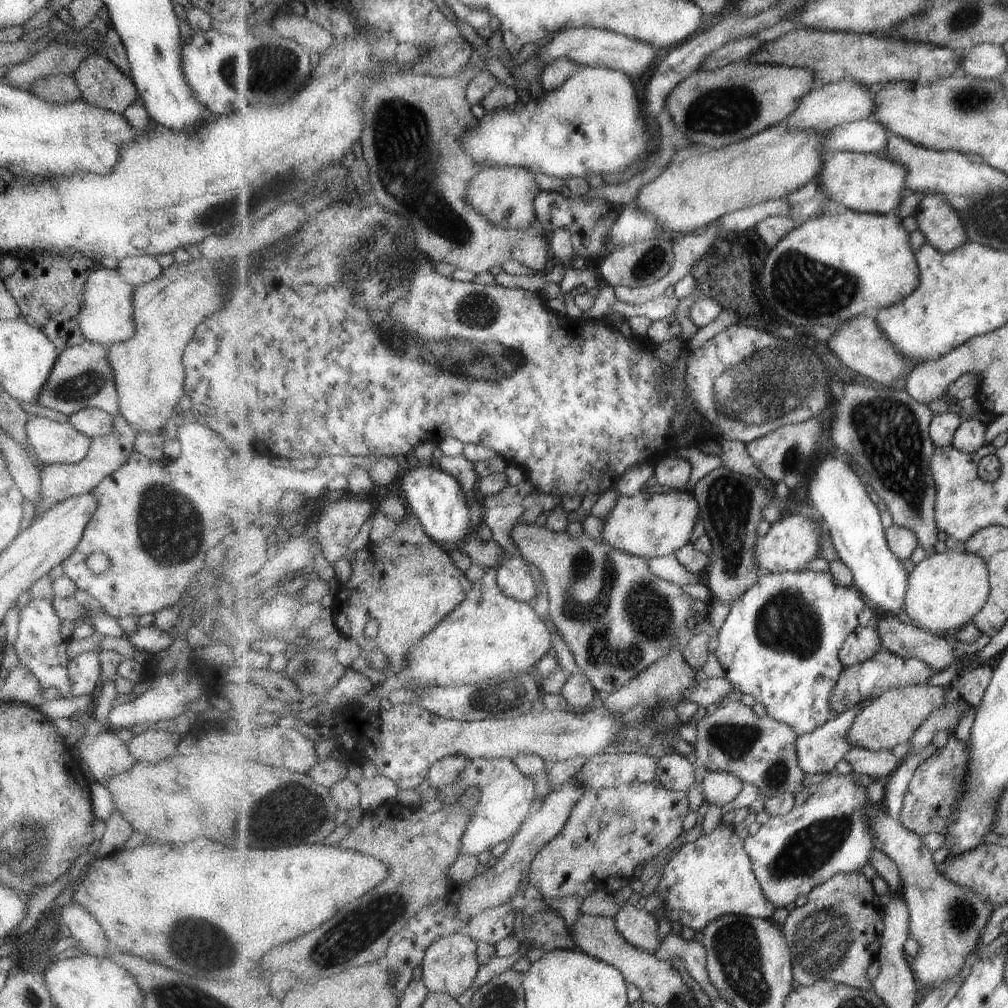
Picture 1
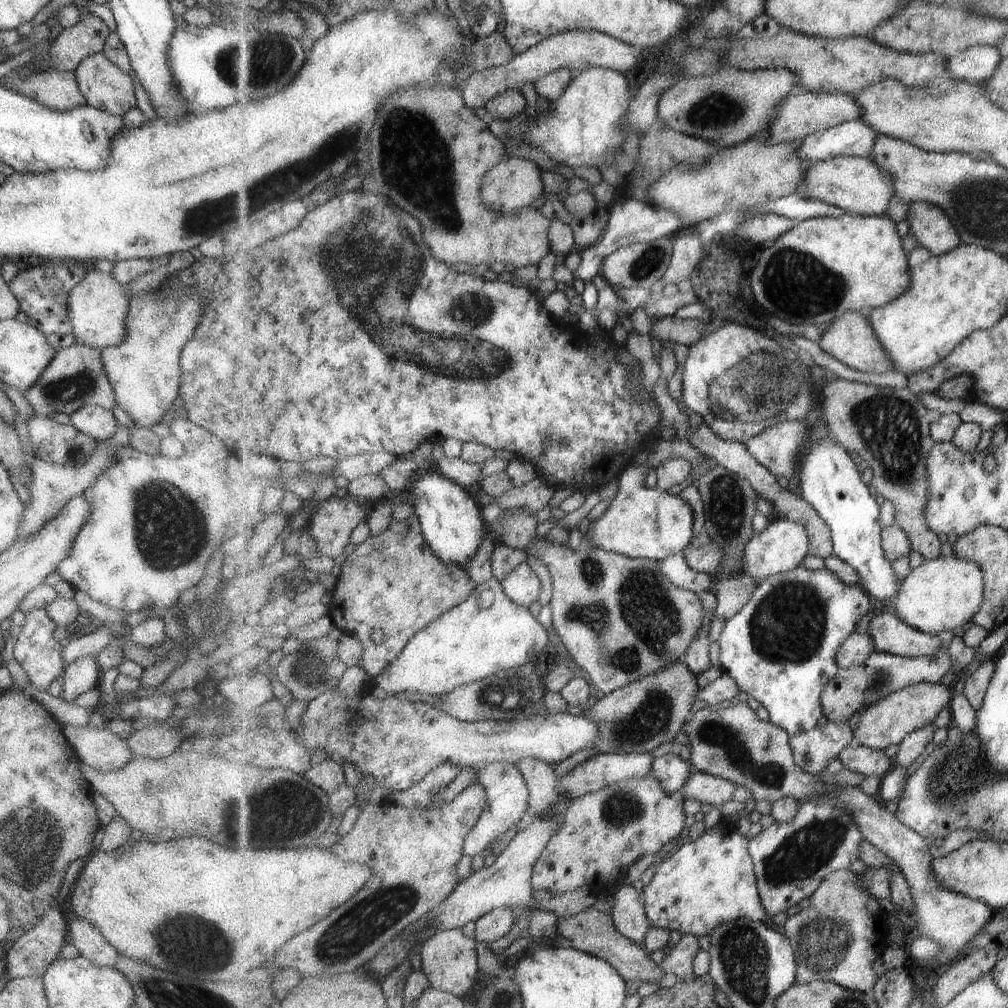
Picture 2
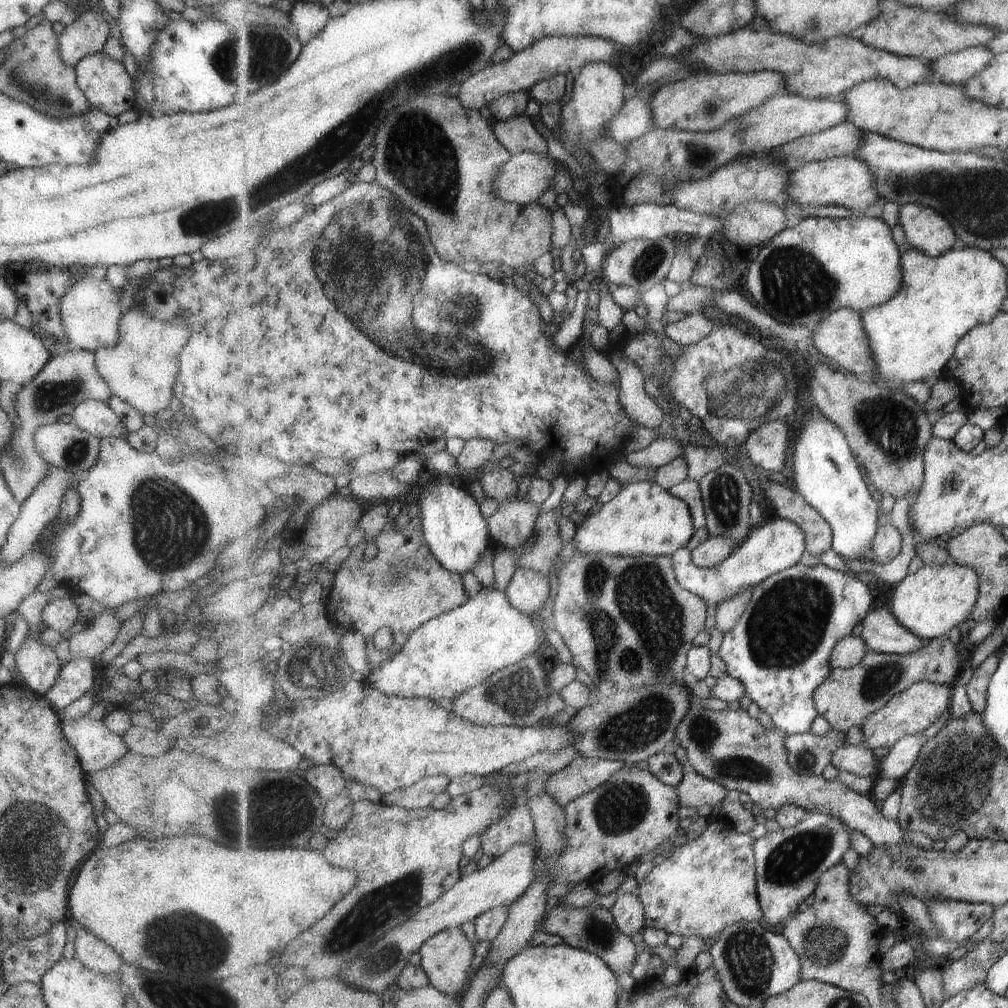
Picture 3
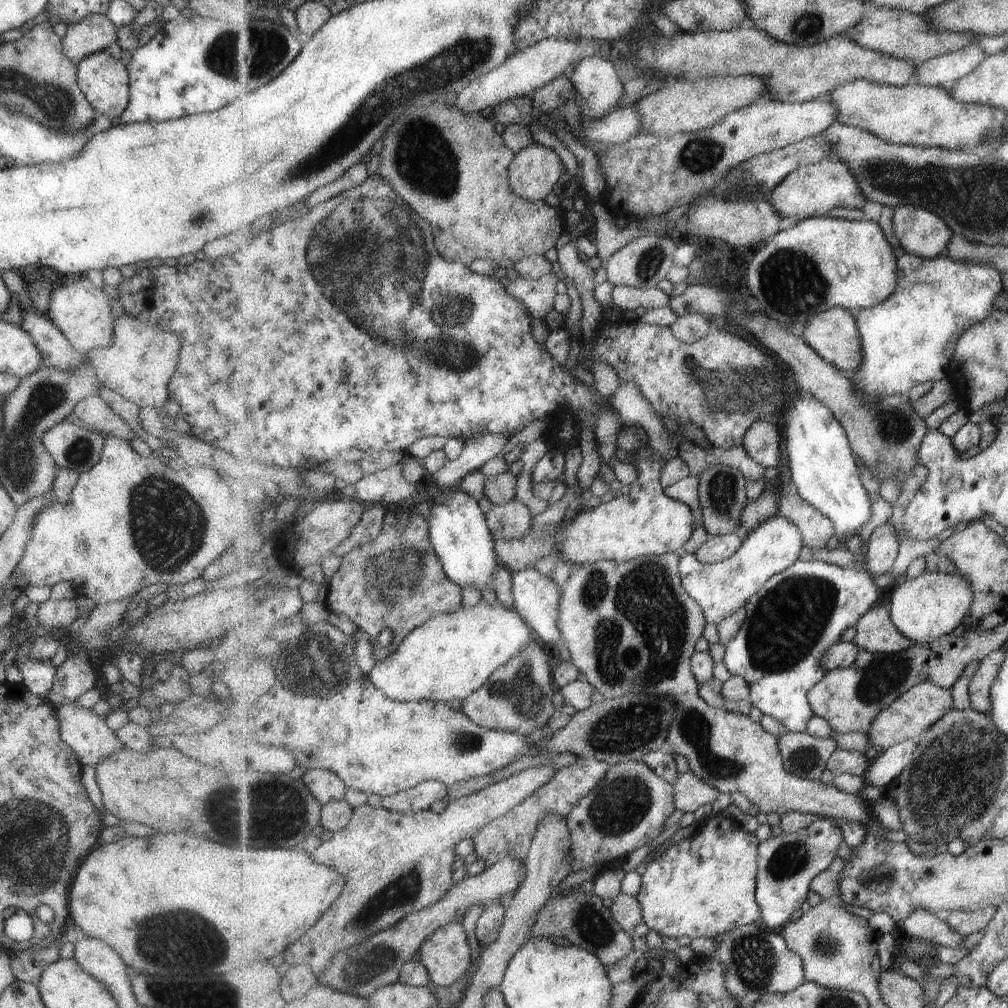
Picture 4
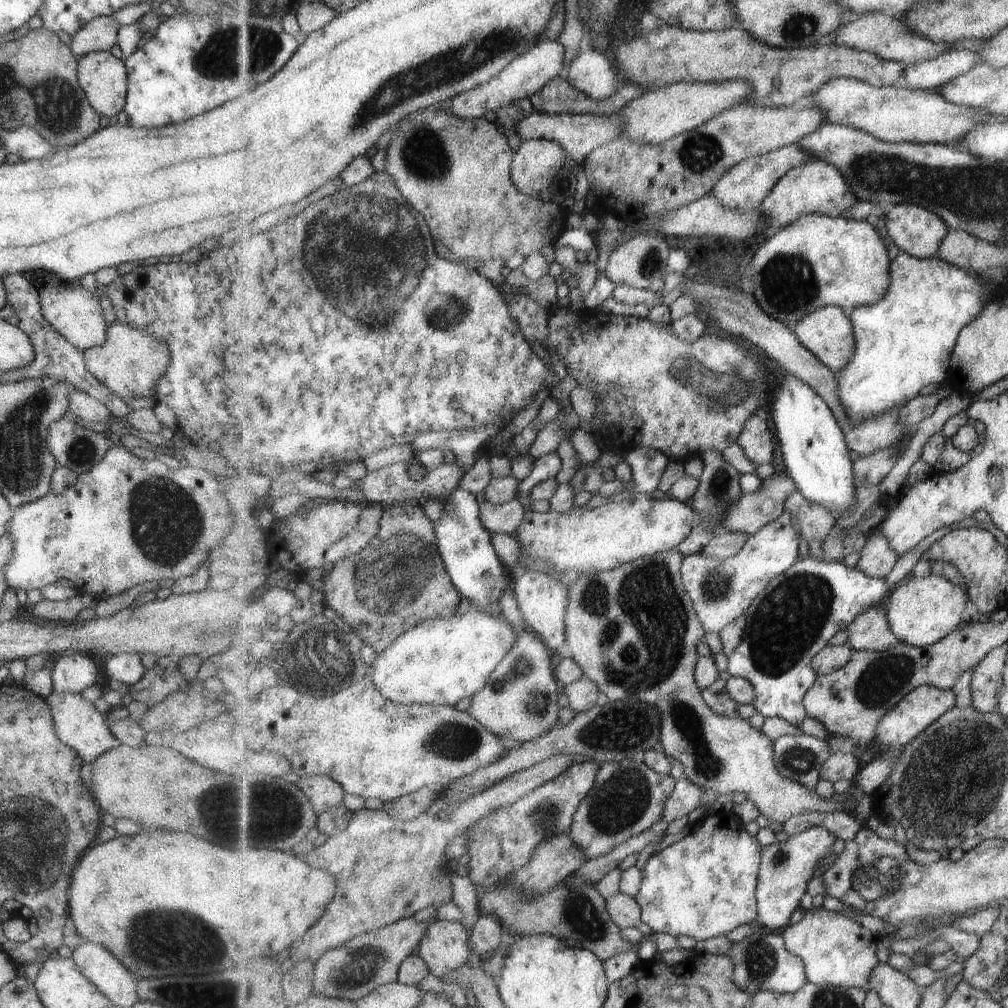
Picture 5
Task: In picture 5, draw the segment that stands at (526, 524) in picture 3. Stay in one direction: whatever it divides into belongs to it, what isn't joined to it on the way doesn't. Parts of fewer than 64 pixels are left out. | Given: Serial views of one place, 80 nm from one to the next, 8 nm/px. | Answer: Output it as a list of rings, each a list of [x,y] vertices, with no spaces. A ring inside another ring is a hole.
[[[516,499],[502,505],[487,500],[480,501],[480,515],[484,527],[495,534],[515,536],[526,510]]]

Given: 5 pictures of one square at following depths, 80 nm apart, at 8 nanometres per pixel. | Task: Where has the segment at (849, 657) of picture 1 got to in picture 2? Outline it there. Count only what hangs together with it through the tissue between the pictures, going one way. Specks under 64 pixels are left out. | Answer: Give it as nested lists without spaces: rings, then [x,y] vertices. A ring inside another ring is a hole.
[[[854,632],[837,651],[836,661],[841,669],[861,666],[875,651],[873,639],[868,632]]]

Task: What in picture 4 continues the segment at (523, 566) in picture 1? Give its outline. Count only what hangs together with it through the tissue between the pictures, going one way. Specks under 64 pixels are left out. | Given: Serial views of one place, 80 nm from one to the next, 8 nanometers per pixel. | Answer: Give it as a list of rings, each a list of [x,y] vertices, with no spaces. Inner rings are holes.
[[[532,568],[514,572],[512,581],[516,610],[532,627],[537,638],[547,648],[563,644],[563,636],[560,631],[561,588],[555,585],[549,575],[541,574],[539,570]]]

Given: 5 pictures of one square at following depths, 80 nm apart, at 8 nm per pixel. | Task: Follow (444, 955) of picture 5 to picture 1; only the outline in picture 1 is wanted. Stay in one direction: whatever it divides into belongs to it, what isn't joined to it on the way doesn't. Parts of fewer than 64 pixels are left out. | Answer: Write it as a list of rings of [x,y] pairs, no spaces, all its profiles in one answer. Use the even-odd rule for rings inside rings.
[[[466,931],[464,932],[455,932],[449,936],[443,936],[438,940],[435,940],[432,946],[429,946],[427,950],[427,954],[425,956],[425,960],[422,964],[423,976],[422,980],[425,982],[425,986],[430,993],[437,994],[449,994],[452,998],[459,998],[459,996],[463,996],[473,984],[475,984],[475,978],[477,978],[477,974],[479,974],[479,968],[481,966],[481,962],[479,961],[478,956],[478,943],[473,940],[471,936],[469,936]]]

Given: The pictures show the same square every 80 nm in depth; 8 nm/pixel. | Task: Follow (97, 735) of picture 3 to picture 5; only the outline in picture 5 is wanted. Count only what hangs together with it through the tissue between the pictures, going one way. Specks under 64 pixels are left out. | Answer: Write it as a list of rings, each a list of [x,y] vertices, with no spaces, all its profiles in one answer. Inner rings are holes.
[[[51,691],[49,696],[43,697],[48,704],[53,726],[57,738],[73,750],[79,753],[82,762],[91,764],[92,760],[102,752],[116,747],[120,742],[111,734],[109,727],[105,725],[105,715],[99,713],[80,693],[58,693]]]

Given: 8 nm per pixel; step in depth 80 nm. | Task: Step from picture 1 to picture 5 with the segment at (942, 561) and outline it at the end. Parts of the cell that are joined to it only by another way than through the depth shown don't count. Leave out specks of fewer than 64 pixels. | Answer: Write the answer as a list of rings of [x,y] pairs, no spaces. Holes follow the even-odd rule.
[[[933,574],[925,578],[913,577],[908,583],[899,586],[890,594],[889,602],[886,605],[888,624],[891,625],[897,638],[900,638],[904,643],[916,647],[935,644],[951,634],[962,623],[967,599],[971,598],[967,594],[968,592],[961,585],[953,584],[953,581],[947,580],[945,577]]]

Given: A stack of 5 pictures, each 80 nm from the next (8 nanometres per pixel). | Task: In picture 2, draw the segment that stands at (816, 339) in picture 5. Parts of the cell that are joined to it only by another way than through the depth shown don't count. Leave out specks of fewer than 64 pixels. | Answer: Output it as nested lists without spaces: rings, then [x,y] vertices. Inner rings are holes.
[[[849,311],[836,318],[828,327],[823,329],[818,346],[824,354],[829,354],[842,364],[859,372],[883,374],[887,370],[895,370],[895,366],[886,350],[877,338],[868,314],[862,311]]]

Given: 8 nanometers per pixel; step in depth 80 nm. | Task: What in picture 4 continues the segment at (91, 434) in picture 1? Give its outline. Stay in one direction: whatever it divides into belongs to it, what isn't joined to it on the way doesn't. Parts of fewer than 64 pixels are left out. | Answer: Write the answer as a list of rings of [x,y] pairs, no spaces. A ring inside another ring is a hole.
[[[97,394],[87,395],[75,402],[73,414],[83,422],[84,426],[96,428],[99,432],[117,437],[124,441],[132,440],[136,432],[122,421]]]

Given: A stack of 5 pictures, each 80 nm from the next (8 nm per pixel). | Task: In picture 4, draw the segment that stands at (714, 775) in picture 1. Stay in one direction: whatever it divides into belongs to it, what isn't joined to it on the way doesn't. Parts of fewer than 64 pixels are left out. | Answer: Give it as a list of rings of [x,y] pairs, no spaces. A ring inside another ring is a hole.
[[[691,770],[678,776],[674,788],[676,789],[674,807],[683,813],[697,812],[699,806],[713,804],[721,793]]]

